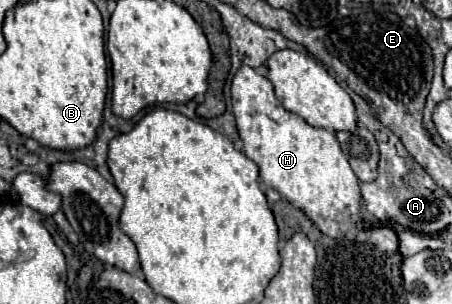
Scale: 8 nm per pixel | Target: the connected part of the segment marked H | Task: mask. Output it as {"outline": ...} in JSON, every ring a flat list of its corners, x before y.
{"outline":[[249,66,239,68,237,74,233,76,231,104,233,104,233,114,237,120,237,132,239,132,239,138,243,140,243,152,249,160,253,160,259,166,259,182,267,188,275,188,287,202,291,202,295,208,303,210,323,234,327,234,331,238,363,240,363,230,359,230,359,224,361,224,359,182,345,158,335,134,329,130,323,130,323,128,313,128,301,116,285,110,273,94,273,84]]}

